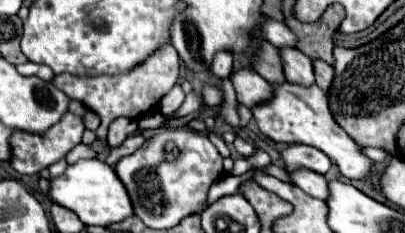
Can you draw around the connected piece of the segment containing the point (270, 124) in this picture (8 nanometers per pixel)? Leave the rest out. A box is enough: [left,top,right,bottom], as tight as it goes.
[253,81,375,181]

